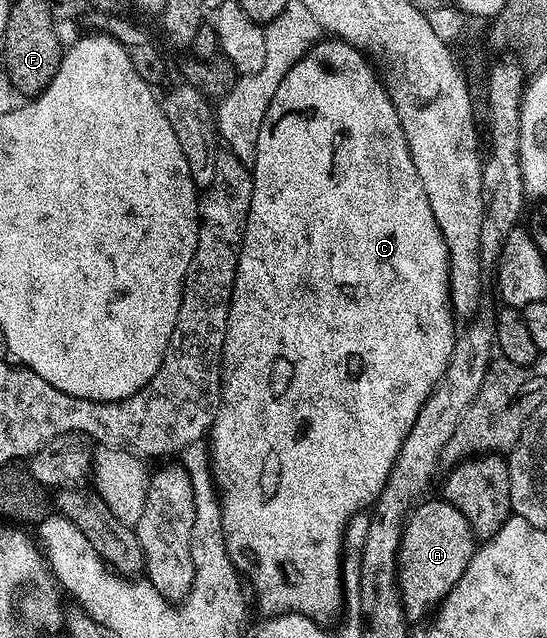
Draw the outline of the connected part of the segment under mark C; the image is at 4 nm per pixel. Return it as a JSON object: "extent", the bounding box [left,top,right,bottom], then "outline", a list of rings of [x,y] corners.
{"extent":[208,37,456,620],"outline":[[[326,37],[314,44],[307,51],[306,56],[292,65],[280,81],[280,89],[272,97],[268,105],[268,113],[258,130],[258,144],[252,152],[252,174],[254,176],[254,188],[252,189],[252,201],[250,212],[246,222],[246,232],[242,238],[242,248],[238,258],[238,268],[234,278],[234,292],[230,298],[230,312],[228,313],[228,325],[226,326],[226,340],[222,350],[222,395],[216,401],[214,408],[214,421],[210,424],[208,432],[208,454],[212,464],[212,474],[220,488],[220,502],[222,504],[222,535],[226,539],[226,551],[234,566],[242,569],[250,567],[250,575],[254,578],[254,591],[258,594],[258,603],[272,613],[297,613],[302,612],[319,620],[326,619],[329,615],[337,613],[344,607],[344,576],[342,574],[342,560],[344,558],[344,540],[346,537],[346,523],[363,509],[369,508],[377,500],[378,495],[384,489],[388,481],[390,471],[394,467],[396,457],[404,445],[404,437],[408,437],[408,429],[416,421],[424,401],[432,393],[432,389],[442,379],[444,369],[448,369],[448,361],[452,357],[456,346],[456,331],[454,335],[454,322],[456,316],[450,306],[450,253],[446,248],[446,239],[432,211],[432,205],[428,203],[426,189],[422,184],[420,173],[416,173],[416,165],[410,156],[410,146],[406,144],[406,134],[402,128],[402,117],[394,107],[392,95],[382,88],[376,72],[370,68],[370,63],[365,59],[363,52],[353,43],[347,43],[337,37]]]}

